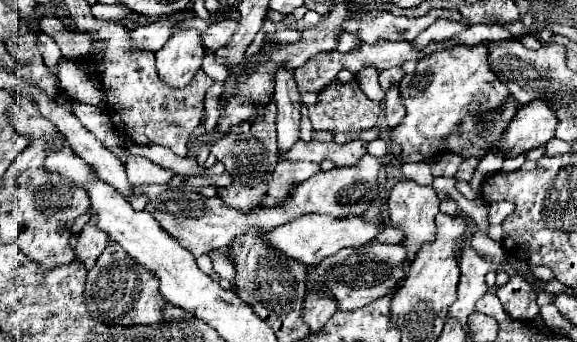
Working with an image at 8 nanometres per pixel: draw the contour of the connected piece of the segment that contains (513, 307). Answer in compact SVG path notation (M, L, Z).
M512 276L510 282L500 286L496 294L504 310L516 320L534 320L540 312L536 304L536 294L522 276Z

